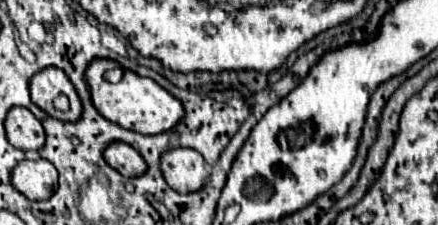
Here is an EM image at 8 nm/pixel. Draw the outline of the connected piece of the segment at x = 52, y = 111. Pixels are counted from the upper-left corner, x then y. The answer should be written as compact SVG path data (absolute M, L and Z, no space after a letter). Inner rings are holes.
M47 67L39 73L35 73L29 81L29 93L31 93L31 101L55 119L75 121L81 115L81 101L75 93L75 87L67 79L67 75L57 67ZM59 93L65 93L69 97L71 107L65 113L53 107L53 97L57 97Z

